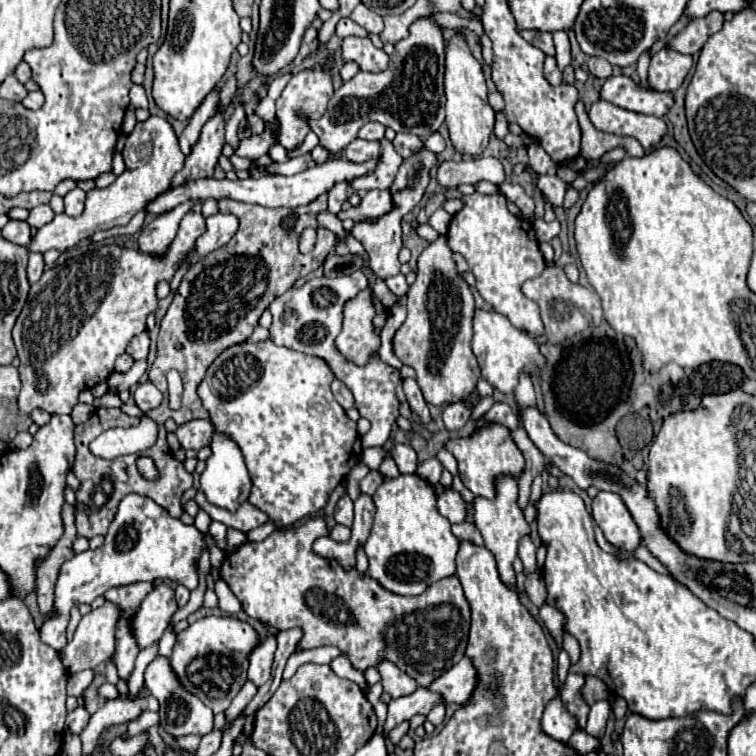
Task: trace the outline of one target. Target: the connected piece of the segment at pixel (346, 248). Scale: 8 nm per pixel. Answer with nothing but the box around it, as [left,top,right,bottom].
[334,234,368,260]

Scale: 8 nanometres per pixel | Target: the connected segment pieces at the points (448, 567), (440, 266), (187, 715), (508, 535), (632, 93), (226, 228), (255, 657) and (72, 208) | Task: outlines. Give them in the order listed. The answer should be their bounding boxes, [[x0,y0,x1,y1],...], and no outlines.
[[364,474,460,596],[394,236,480,406],[144,656,212,738],[472,474,530,586],[600,76,674,116],[194,214,238,258],[248,636,276,686],[64,188,86,216]]

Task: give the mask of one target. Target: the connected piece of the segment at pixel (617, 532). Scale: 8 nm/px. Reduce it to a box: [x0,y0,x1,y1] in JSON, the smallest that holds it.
[592,492,640,558]

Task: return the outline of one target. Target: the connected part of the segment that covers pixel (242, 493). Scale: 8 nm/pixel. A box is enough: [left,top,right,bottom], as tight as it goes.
[200,432,252,510]

